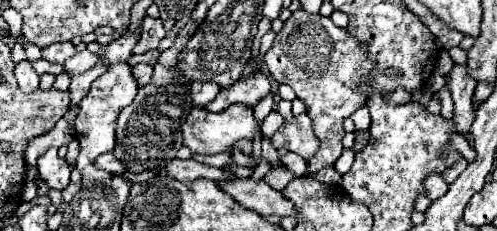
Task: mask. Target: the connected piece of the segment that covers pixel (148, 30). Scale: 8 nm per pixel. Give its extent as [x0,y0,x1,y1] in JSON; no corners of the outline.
[133,16,165,54]

